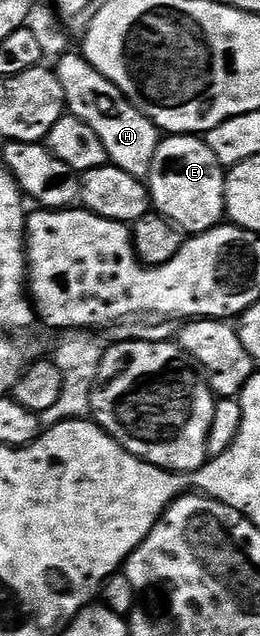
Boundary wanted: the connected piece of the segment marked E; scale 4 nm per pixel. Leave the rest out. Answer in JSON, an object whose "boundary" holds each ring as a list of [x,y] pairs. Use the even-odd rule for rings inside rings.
{"boundary":[[[173,134],[164,137],[157,148],[153,168],[149,175],[151,205],[164,218],[178,226],[184,235],[205,234],[224,221],[225,168],[213,156],[213,148],[193,134]]]}

